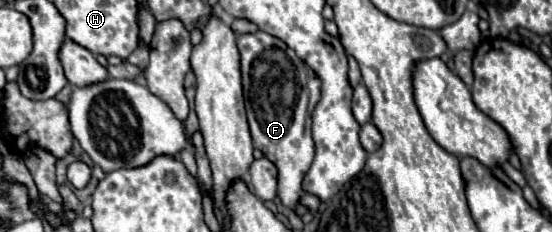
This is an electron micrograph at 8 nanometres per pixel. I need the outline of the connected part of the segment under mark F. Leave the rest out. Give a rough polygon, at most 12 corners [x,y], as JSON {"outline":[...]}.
{"outline":[[237,36],[253,144],[295,210],[321,80],[285,42]]}

